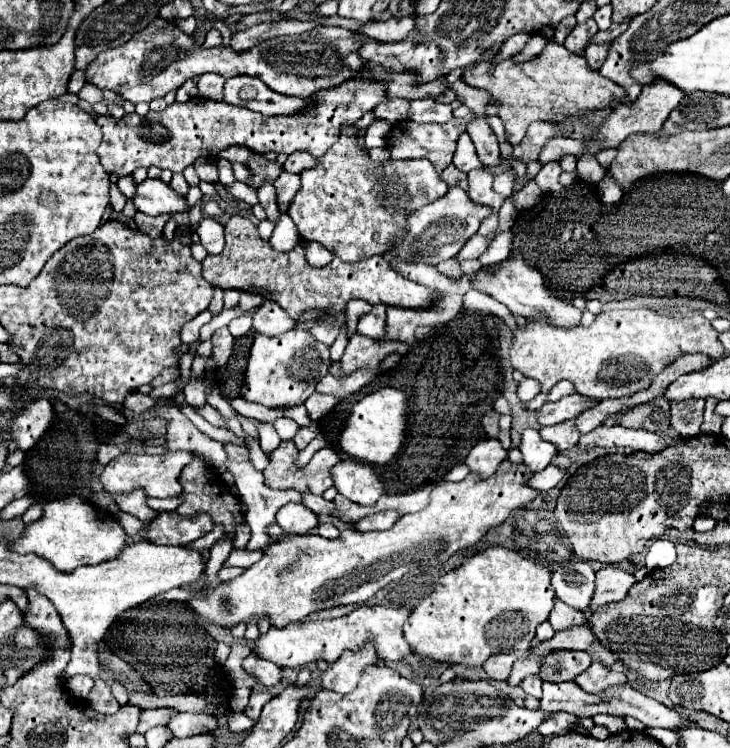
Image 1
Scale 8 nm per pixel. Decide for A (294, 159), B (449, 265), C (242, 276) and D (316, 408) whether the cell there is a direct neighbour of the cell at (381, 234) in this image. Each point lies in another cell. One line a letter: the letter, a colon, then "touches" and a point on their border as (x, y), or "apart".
A: touches (310, 167)
B: apart
C: touches (356, 261)
D: apart

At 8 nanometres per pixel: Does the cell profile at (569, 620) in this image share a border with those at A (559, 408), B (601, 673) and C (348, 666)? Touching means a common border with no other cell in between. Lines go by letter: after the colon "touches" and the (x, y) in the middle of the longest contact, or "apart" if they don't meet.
A: apart
B: apart
C: apart

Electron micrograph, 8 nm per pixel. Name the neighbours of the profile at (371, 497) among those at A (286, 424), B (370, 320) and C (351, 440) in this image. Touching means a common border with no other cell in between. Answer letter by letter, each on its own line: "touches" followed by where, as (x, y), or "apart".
A: apart
B: apart
C: touches (359, 460)

